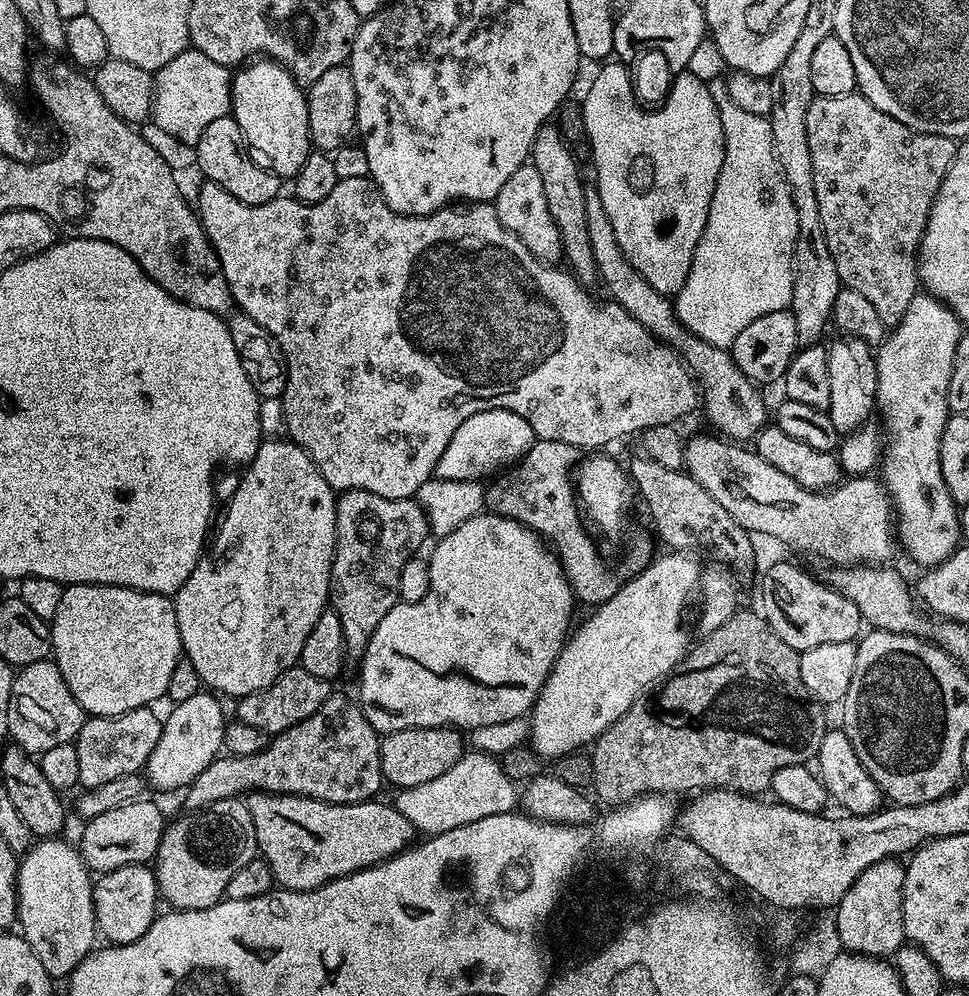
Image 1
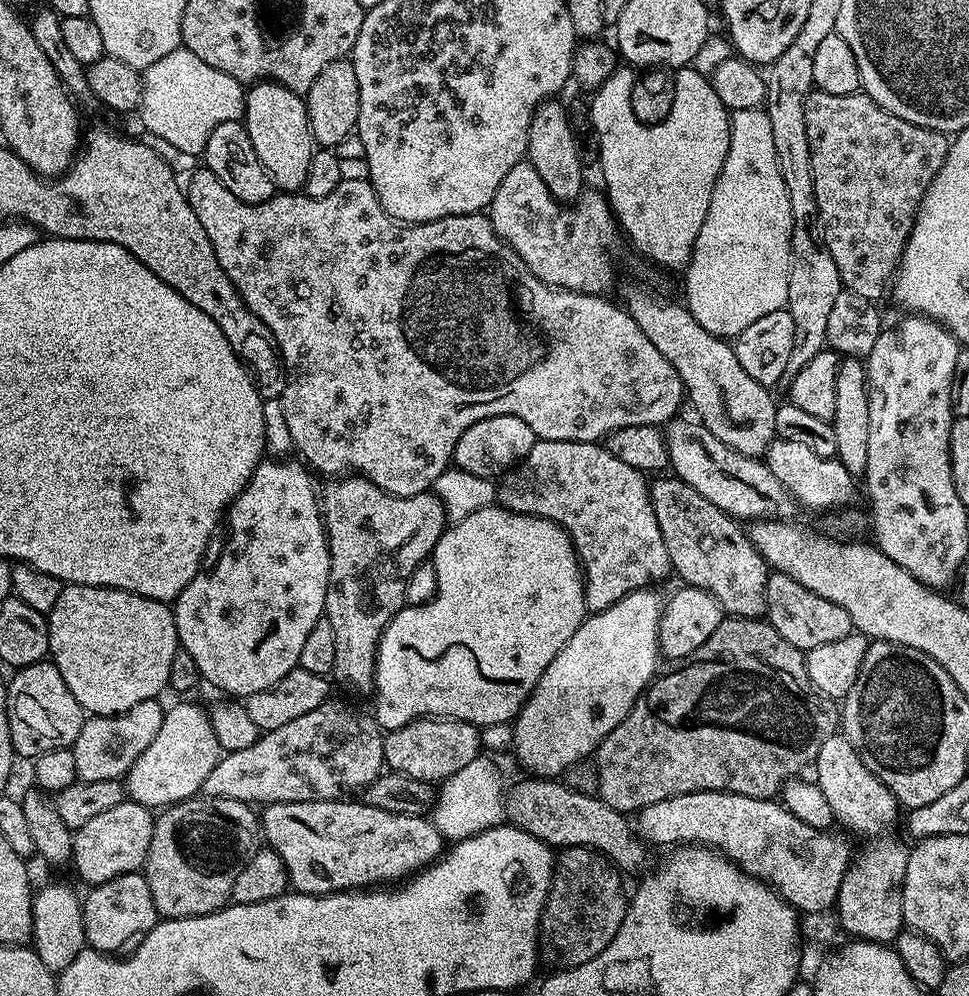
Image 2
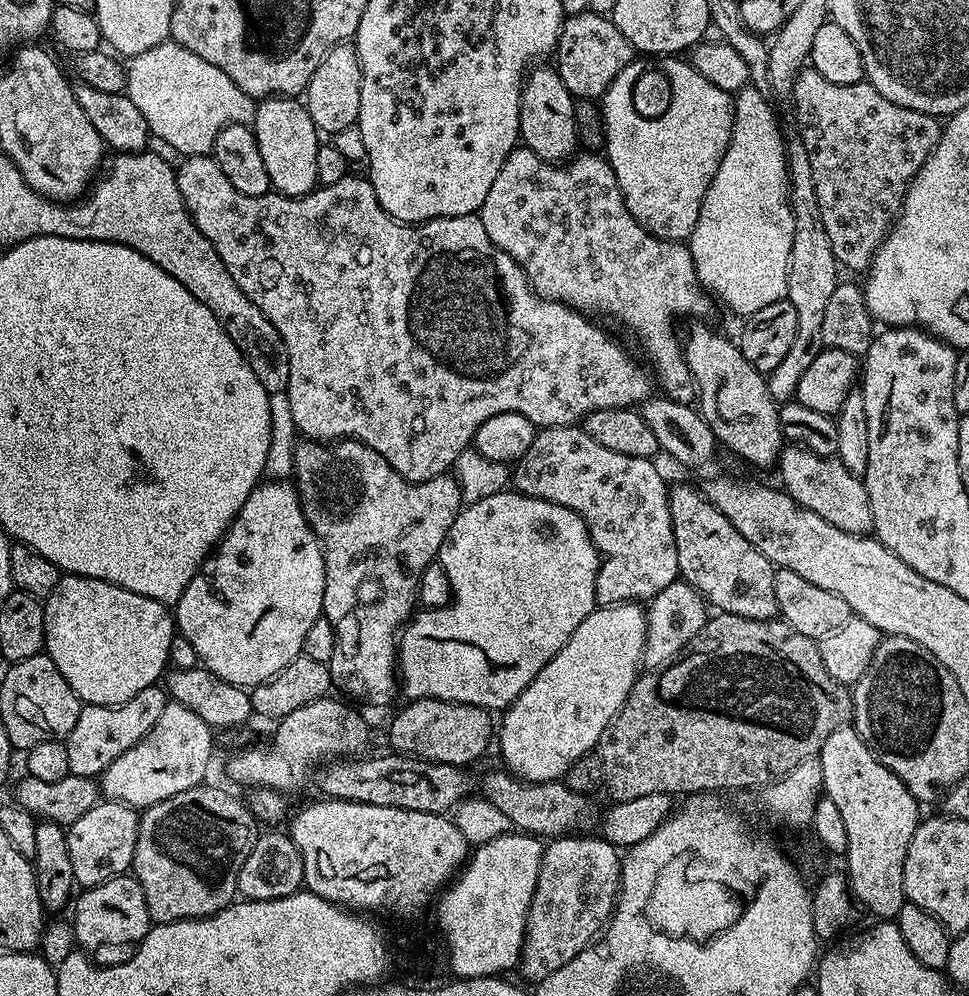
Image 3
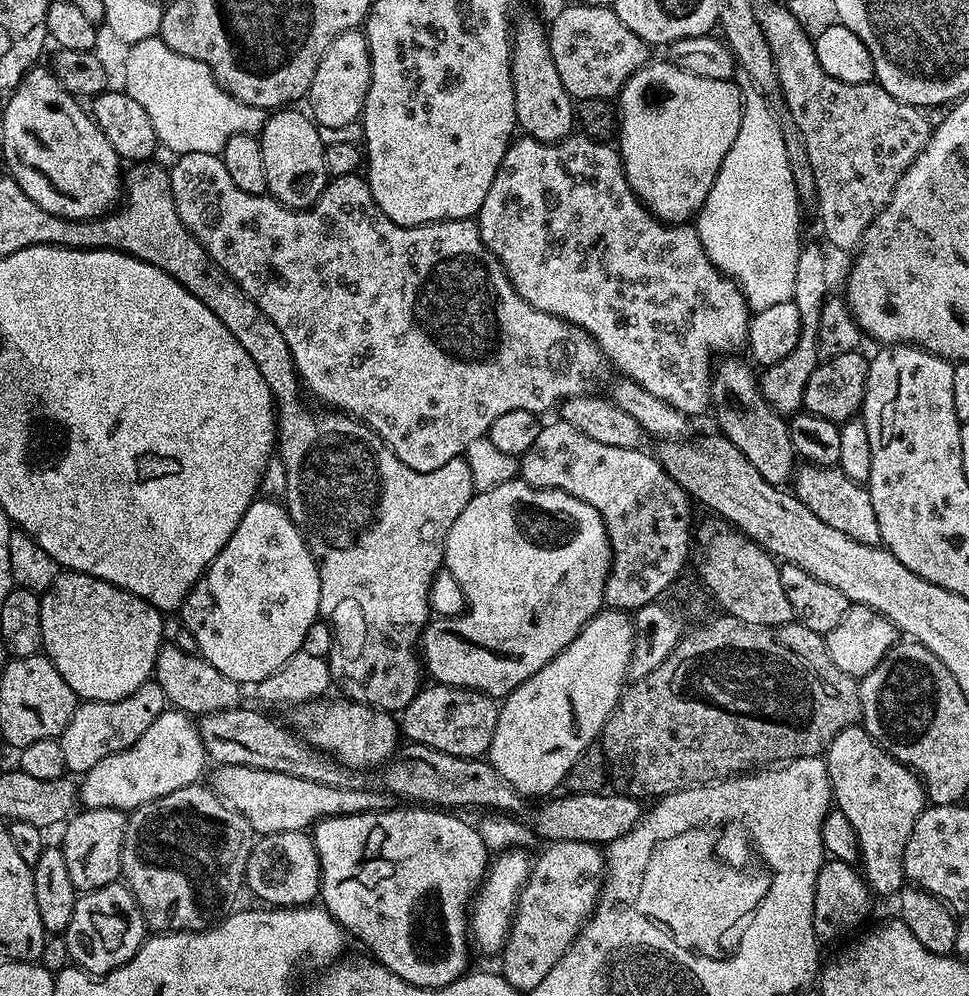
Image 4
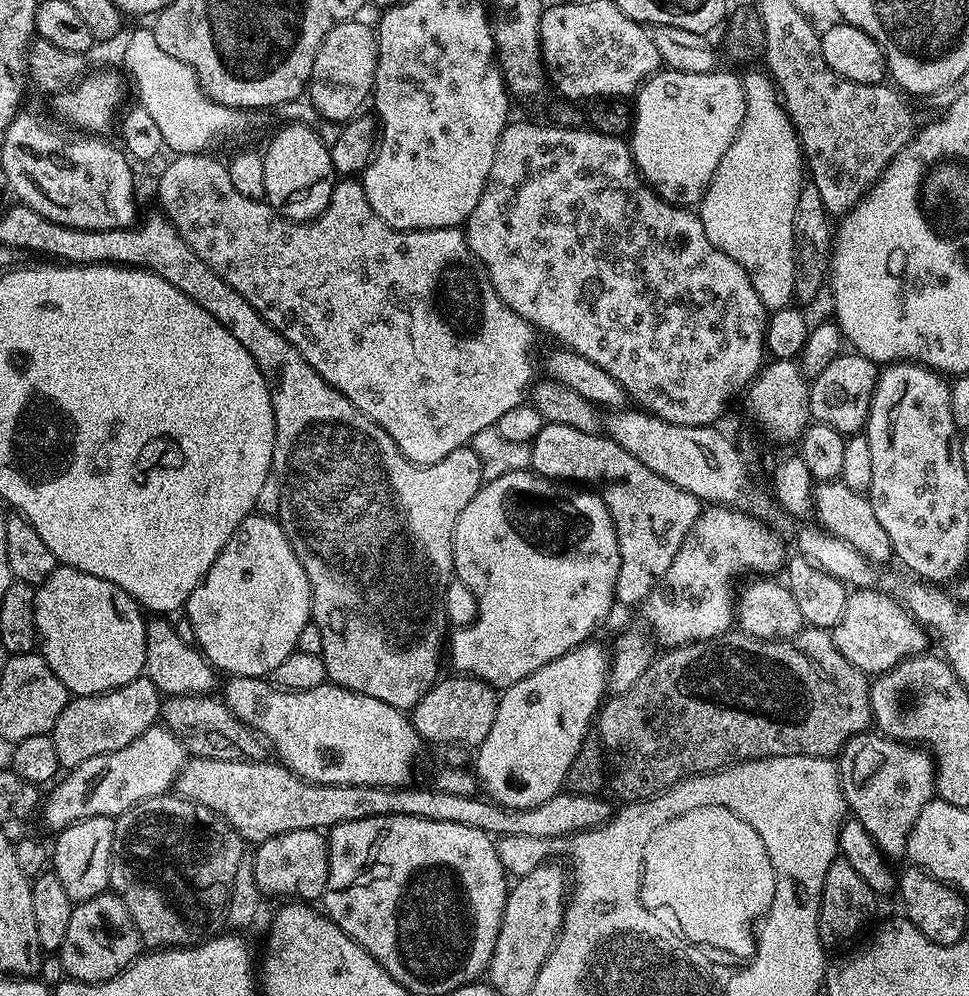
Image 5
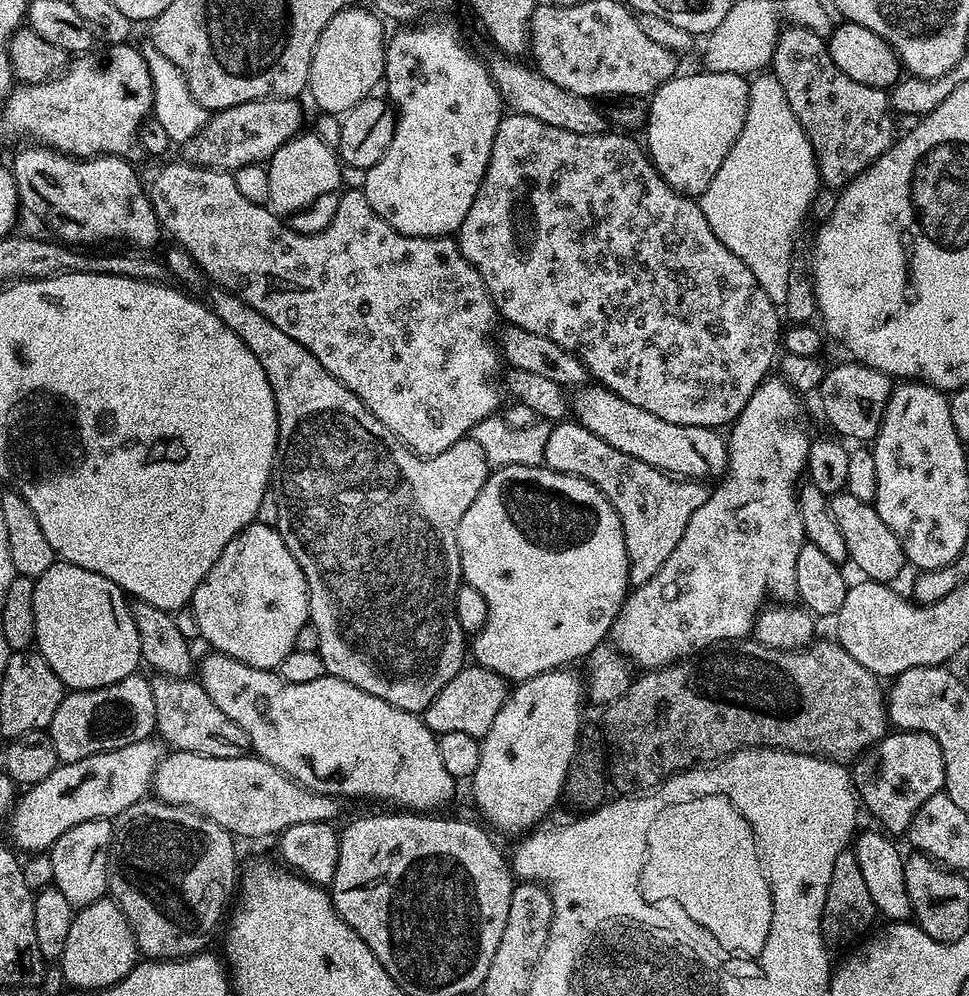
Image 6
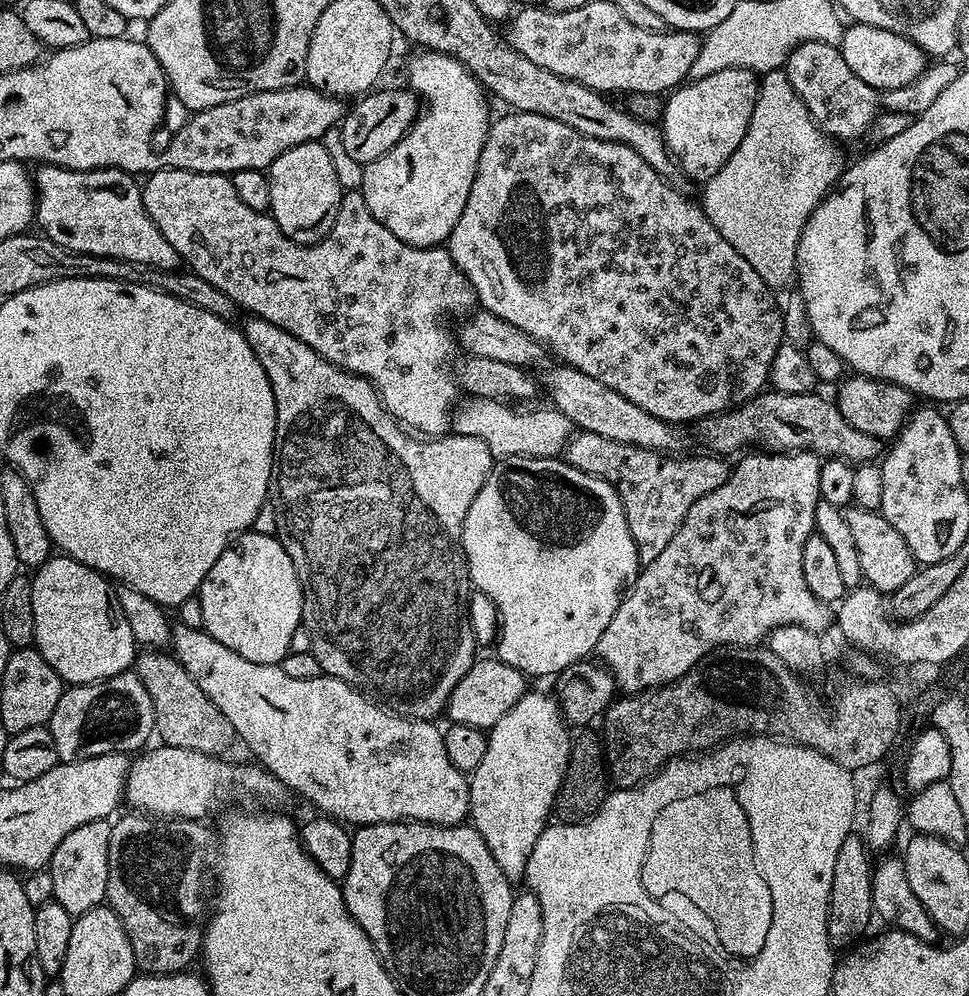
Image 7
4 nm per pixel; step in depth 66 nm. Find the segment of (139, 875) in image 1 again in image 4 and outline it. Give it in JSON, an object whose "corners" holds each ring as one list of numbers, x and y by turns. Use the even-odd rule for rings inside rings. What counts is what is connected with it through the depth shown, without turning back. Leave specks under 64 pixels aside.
{"corners":[[117,882,83,893,77,899,74,918,70,918,70,926,63,932,62,938,68,947,69,961,99,978,135,958,146,939,146,925,132,891,127,884]]}

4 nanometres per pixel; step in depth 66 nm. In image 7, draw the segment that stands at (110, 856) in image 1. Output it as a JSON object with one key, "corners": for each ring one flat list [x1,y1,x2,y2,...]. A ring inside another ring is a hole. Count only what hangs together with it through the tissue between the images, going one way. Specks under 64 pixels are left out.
{"corners":[[95,820,86,822,86,826,78,826,58,842,58,850,54,850,52,861,48,864,47,870,54,878,53,901,62,906,72,917,86,914,86,910,101,907,106,900,106,882,108,881,108,859,110,858,110,834,112,824,108,820]]}

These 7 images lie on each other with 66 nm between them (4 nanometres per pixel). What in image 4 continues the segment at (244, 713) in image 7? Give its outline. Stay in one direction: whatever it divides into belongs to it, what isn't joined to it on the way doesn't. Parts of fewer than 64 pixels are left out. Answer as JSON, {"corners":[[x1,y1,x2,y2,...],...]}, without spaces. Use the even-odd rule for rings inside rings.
{"corners":[[317,698,295,709,299,735,313,749,320,749,348,768,361,770,379,769,391,760,398,748,398,724,389,713,379,708,369,708,366,704,357,704,347,698,328,699]]}

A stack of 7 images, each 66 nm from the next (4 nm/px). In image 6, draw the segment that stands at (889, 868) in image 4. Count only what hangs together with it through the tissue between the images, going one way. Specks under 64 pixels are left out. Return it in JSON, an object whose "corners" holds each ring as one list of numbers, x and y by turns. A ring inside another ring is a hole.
{"corners":[[892,730,876,745,874,755,873,760,871,755,861,755,855,765,854,784,859,799,861,796,868,803,869,814,881,824,877,825,885,833,907,833,918,806,943,789,946,762,942,758,942,746,925,732]]}

